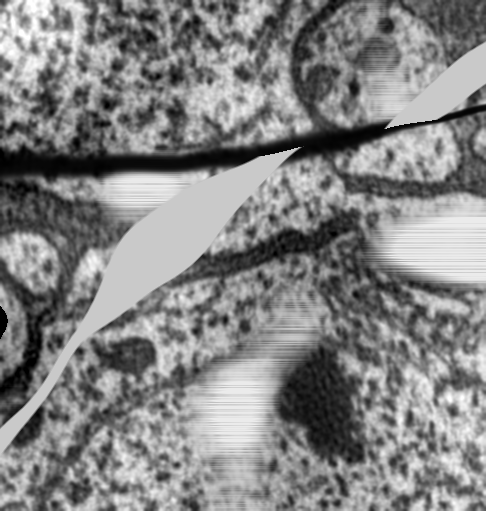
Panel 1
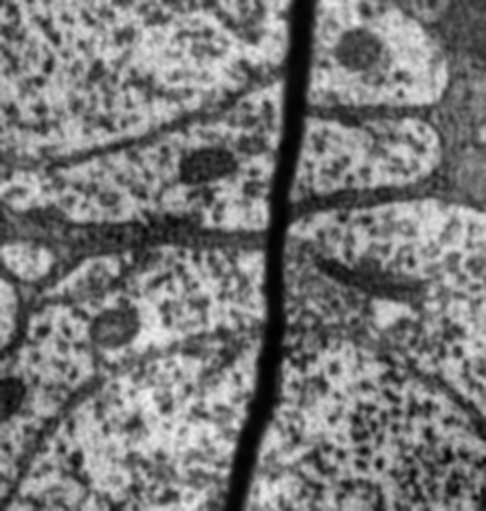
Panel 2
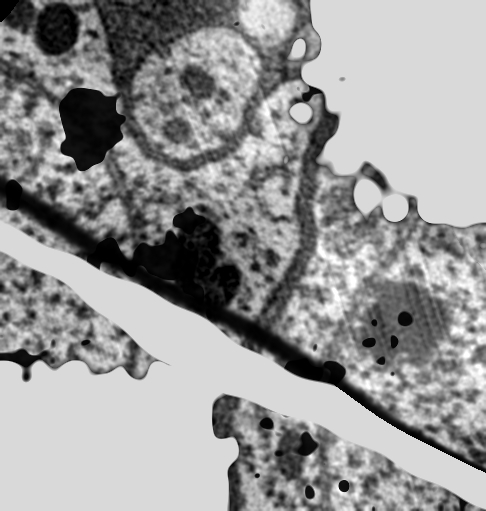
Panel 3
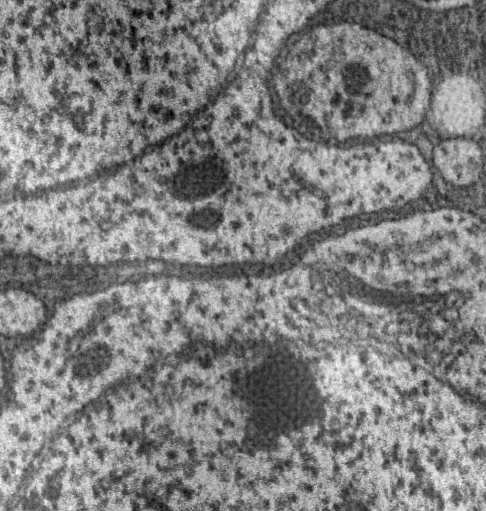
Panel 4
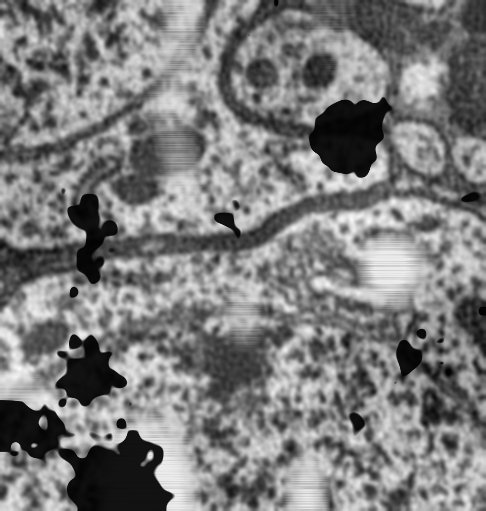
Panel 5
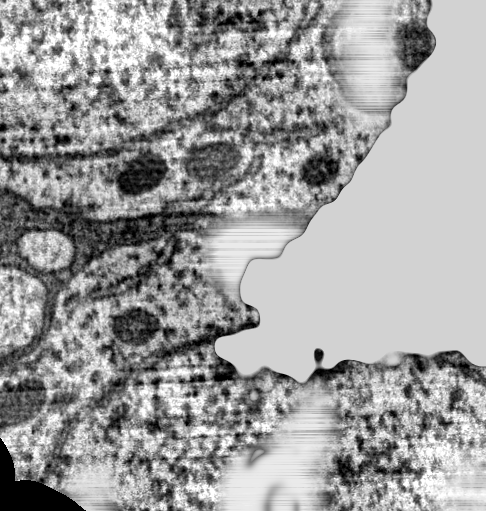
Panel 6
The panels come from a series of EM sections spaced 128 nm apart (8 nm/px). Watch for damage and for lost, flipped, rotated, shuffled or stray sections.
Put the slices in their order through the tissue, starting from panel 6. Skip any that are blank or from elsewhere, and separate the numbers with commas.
6, 2, 1, 4, 3, 5

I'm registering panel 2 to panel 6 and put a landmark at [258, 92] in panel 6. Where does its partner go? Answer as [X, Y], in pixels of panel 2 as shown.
[254, 100]

